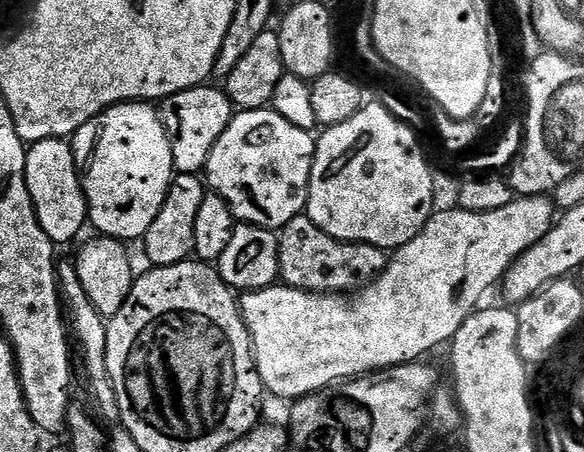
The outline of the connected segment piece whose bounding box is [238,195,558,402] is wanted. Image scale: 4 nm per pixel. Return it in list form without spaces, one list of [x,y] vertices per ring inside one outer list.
[[[551,195],[546,196],[516,196],[506,206],[498,206],[498,210],[489,212],[471,212],[459,206],[448,208],[445,212],[433,211],[432,217],[427,220],[417,236],[410,238],[402,247],[395,249],[391,253],[388,265],[384,271],[372,281],[371,284],[364,285],[355,294],[337,294],[335,292],[304,292],[301,288],[289,288],[287,286],[273,286],[271,288],[259,288],[257,292],[244,292],[239,297],[238,303],[240,313],[244,319],[246,330],[252,339],[252,357],[256,360],[256,369],[260,375],[260,380],[264,383],[265,393],[277,396],[280,400],[295,402],[301,396],[308,396],[311,392],[323,392],[329,386],[337,382],[343,382],[365,374],[375,374],[385,368],[392,368],[395,364],[407,364],[419,361],[427,352],[435,350],[439,344],[447,345],[458,334],[462,322],[470,318],[472,313],[481,307],[484,295],[492,287],[499,285],[504,276],[508,273],[508,267],[515,262],[522,253],[530,250],[542,238],[546,238],[548,231],[558,219],[558,209]]]

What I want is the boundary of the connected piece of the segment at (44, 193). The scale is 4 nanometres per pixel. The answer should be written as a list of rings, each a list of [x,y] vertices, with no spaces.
[[[64,138],[39,140],[38,143],[28,148],[28,153],[26,154],[26,186],[30,190],[30,198],[36,207],[38,222],[42,226],[42,230],[46,230],[48,239],[56,246],[70,243],[83,230],[84,224],[86,228],[89,223],[88,199],[84,193],[82,168],[78,163],[78,152],[75,147],[72,149],[68,144],[71,143]]]

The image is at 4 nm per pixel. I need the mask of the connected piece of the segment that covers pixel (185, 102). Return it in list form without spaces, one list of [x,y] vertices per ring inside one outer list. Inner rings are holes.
[[[201,86],[191,88],[190,90],[182,90],[173,96],[167,96],[165,100],[159,101],[158,111],[160,113],[160,121],[164,124],[164,129],[168,135],[170,142],[170,154],[172,155],[172,166],[177,173],[180,174],[200,174],[207,169],[208,155],[214,146],[214,142],[218,142],[218,138],[222,138],[222,134],[226,130],[226,126],[232,121],[234,115],[234,105],[228,98],[228,93],[223,87],[208,88],[209,86]]]

